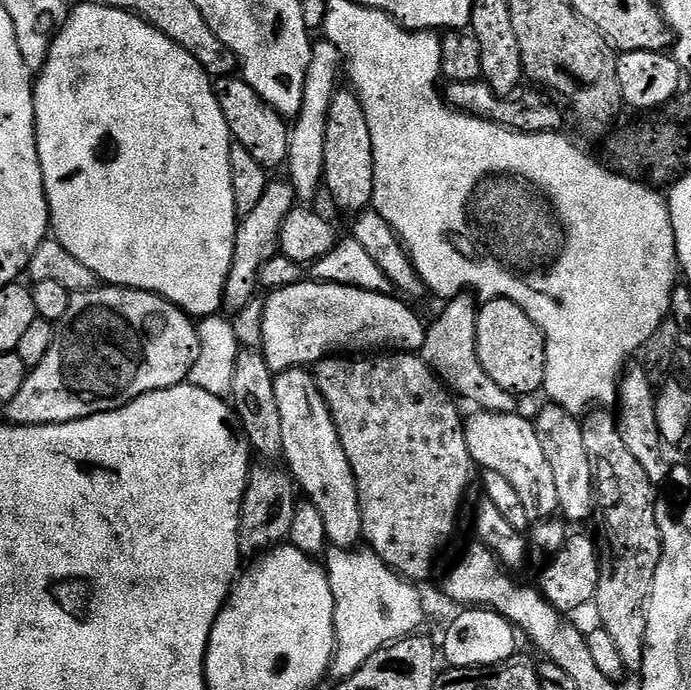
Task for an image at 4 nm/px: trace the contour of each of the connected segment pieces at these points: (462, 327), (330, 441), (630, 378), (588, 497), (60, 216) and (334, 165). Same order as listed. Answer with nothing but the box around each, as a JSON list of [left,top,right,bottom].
[[420,292,519,413],[273,368,364,548],[616,365,672,486],[534,403,596,520],[34,2,238,318],[323,90,374,214]]

